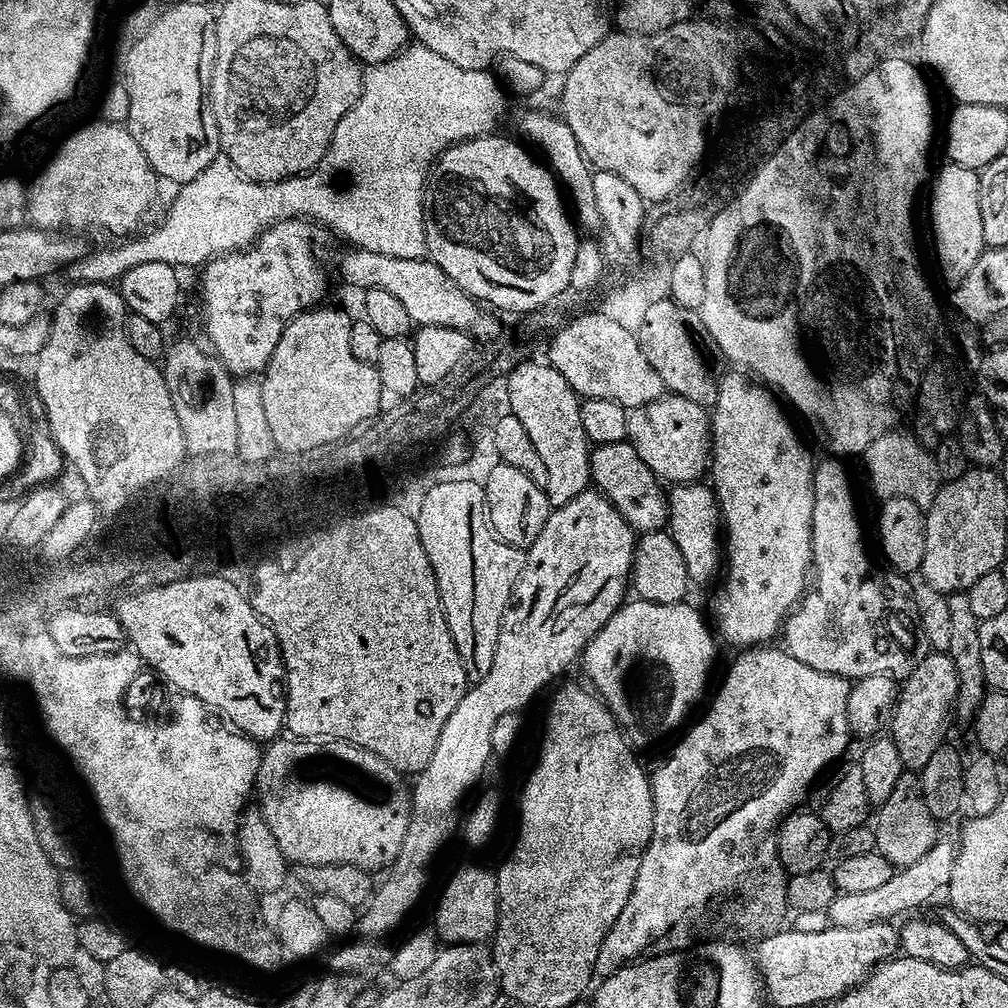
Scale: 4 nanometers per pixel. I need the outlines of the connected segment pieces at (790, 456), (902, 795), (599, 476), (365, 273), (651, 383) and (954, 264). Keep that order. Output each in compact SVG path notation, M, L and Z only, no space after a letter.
M728 370L719 377L716 385L716 401L710 405L710 487L716 496L716 507L720 509L719 523L722 525L722 576L724 581L720 589L712 596L712 616L716 619L714 632L721 641L736 646L760 646L772 635L777 635L785 614L797 603L801 597L804 584L804 572L807 573L808 563L812 560L812 487L811 487L811 462L808 462L808 452L800 441L798 433L792 429L788 421L789 413L780 409L781 401L763 383L749 378L743 371Z
M906 770L898 778L898 786L890 793L890 798L879 805L874 823L876 847L881 856L885 856L897 869L915 869L927 856L931 856L936 844L938 822L926 807L926 798L922 794L922 782L915 771Z
M619 442L614 444L598 444L591 449L588 457L588 475L595 491L602 493L606 499L622 514L622 518L632 527L633 533L643 534L646 532L659 532L668 523L668 504L666 501L666 492L661 481L656 479L656 475L648 469L638 458L632 444Z
M348 250L340 260L340 276L348 284L359 290L377 288L394 294L402 302L406 314L410 314L413 325L442 326L459 332L480 334L491 326L492 320L483 316L485 309L451 280L441 268L427 258L406 260L390 258L384 254L374 254L363 250Z
M587 310L573 320L571 317L563 327L553 331L550 338L547 363L566 378L577 397L608 399L625 410L631 410L665 395L662 378L658 378L654 366L646 362L635 332L618 326L603 313Z
M959 162L951 163L946 165L941 172L939 169L934 180L934 188L936 184L936 202L934 204L936 234L940 242L940 252L944 255L945 262L957 272L957 277L963 278L968 275L968 272L974 270L989 243L989 241L987 242L989 225L986 223L986 184L985 181L984 184L980 181L981 173L972 168L971 165Z

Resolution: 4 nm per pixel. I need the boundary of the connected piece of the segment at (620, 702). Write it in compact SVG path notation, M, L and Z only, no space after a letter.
M632 598L621 604L615 614L592 635L584 647L582 661L584 672L588 675L587 683L610 710L625 740L633 746L639 746L650 743L655 736L671 728L679 729L685 723L684 715L688 707L700 695L705 695L704 683L708 680L708 671L716 656L715 643L713 629L704 625L699 610L691 608L688 602L663 604Z

